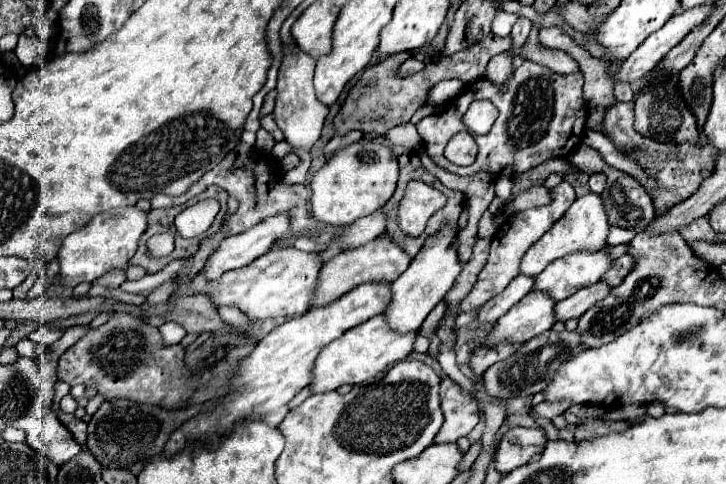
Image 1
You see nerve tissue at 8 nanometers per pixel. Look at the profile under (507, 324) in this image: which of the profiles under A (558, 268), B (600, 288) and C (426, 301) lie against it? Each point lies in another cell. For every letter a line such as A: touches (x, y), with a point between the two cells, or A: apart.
A: touches (546, 295)
B: touches (553, 312)
C: apart

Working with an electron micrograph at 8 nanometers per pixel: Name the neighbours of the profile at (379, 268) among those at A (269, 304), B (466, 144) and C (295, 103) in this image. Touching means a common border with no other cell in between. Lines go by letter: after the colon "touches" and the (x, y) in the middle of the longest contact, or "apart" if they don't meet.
A: touches (316, 285)
B: apart
C: apart

